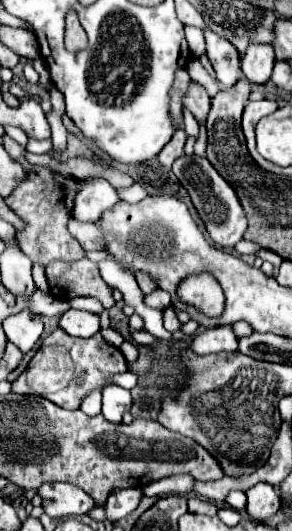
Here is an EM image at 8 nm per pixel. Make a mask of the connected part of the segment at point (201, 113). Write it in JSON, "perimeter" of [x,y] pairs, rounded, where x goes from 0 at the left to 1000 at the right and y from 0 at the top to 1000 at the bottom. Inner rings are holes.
{"perimeter":[[[654,156],[627,198],[634,198],[634,205],[647,205],[661,213],[661,220],[682,232],[702,232],[709,209],[723,209],[723,186],[716,186],[709,171],[688,160],[675,160],[675,156]]]}

